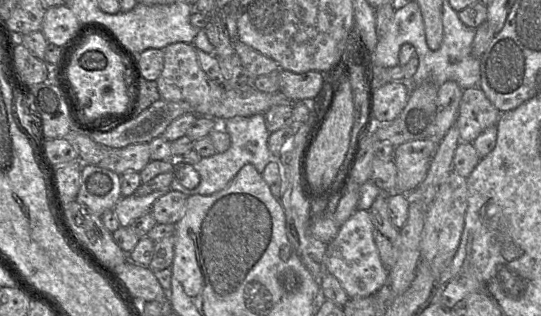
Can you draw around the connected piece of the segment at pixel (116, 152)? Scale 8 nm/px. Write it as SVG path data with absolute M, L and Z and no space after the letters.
M148 143L131 144L124 148L109 148L108 155L97 165L119 175L126 171L140 172L150 161Z

